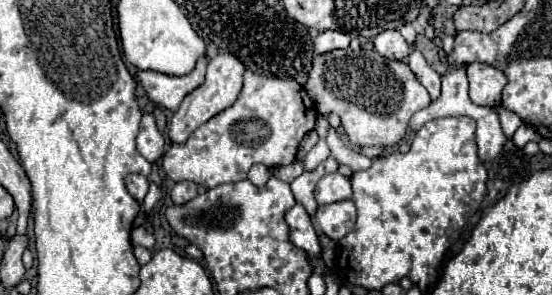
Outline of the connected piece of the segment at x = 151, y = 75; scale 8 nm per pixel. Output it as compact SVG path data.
M207 56L199 58L195 68L185 76L167 76L155 70L139 70L137 78L151 102L161 104L163 108L175 112L181 100L185 98L185 94L201 86L201 82L205 80L205 66L207 66Z

